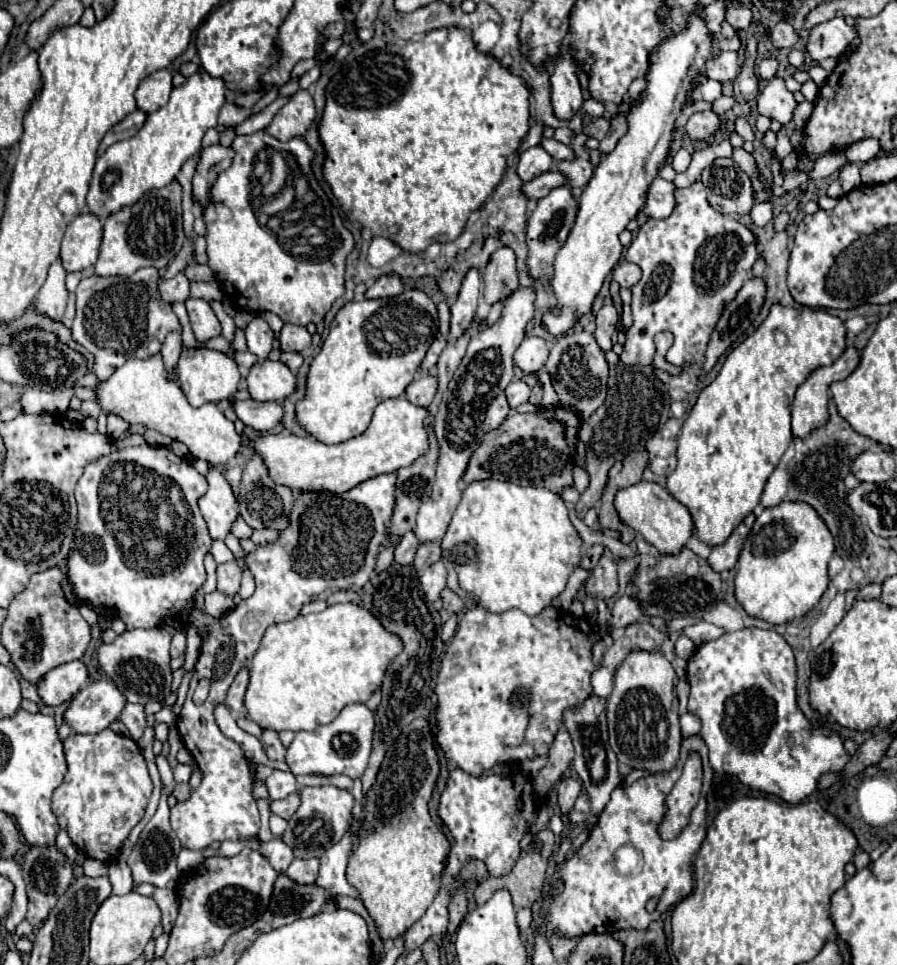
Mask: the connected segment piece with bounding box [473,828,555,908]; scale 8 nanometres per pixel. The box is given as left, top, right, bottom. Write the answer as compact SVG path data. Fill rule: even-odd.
M547 828L543 832L537 832L533 842L527 846L527 852L521 852L515 868L507 874L507 876L499 876L499 878L485 878L479 882L473 898L477 904L485 904L495 890L509 890L511 892L511 898L513 898L513 904L515 908L529 908L533 906L535 900L541 898L541 890L543 890L543 884L545 884L545 870L547 870L547 864L549 864L549 856L553 852L553 844L555 844L555 836L553 832Z

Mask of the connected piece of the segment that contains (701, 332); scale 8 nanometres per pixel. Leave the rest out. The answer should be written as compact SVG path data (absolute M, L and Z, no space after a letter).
M695 182L689 188L677 188L671 216L665 220L647 218L627 248L625 260L641 268L641 280L631 288L633 324L627 330L627 342L623 344L619 360L623 364L649 366L655 356L655 334L671 332L675 340L667 350L667 362L675 366L691 362L691 368L679 376L655 370L655 376L669 388L671 402L683 400L699 384L705 348L715 322L751 276L757 256L753 232L737 218L713 210L701 182Z

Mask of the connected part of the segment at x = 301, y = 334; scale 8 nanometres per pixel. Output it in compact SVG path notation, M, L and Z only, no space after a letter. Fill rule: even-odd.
M285 324L279 332L281 352L303 352L311 346L311 334L303 326Z

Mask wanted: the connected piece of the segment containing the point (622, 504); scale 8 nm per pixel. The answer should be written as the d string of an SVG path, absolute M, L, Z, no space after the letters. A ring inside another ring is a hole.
M637 482L629 488L621 488L615 494L615 510L623 524L639 532L649 544L653 544L661 554L677 554L685 542L693 536L693 520L689 510L677 502L665 486L657 482Z

